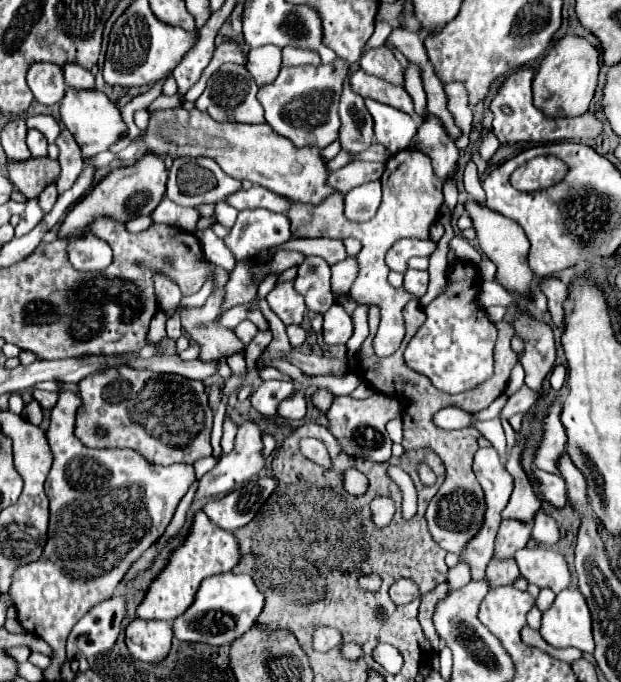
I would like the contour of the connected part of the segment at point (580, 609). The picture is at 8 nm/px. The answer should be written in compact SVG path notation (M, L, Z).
M565 588L557 594L555 602L543 612L541 636L553 648L579 648L581 652L593 652L591 614L583 594L577 588Z

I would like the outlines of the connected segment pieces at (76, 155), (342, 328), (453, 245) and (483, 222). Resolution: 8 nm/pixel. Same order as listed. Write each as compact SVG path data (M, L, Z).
M63 130L59 138L55 140L59 148L59 164L61 164L61 174L57 178L57 190L59 194L65 192L67 188L73 186L77 176L81 174L81 150L77 148L77 142L69 130Z
M333 304L325 312L325 324L323 324L323 340L325 340L325 344L347 344L351 334L353 334L351 316L345 312L343 306Z
M454 236L450 241L450 251L462 260L478 264L482 260L481 253L465 238Z
M467 200L465 208L467 208L467 214L473 220L473 228L477 232L477 242L479 242L481 252L497 266L497 282L507 290L519 292L521 296L515 296L515 300L525 304L527 302L527 292L529 292L531 280L533 280L533 274L531 274L531 270L527 266L529 240L525 238L525 232L521 230L521 226L517 222L489 210L487 206L479 206L473 200Z

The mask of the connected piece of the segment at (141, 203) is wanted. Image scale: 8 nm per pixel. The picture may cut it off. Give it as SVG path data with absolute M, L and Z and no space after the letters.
M145 154L137 160L131 168L117 168L111 174L107 174L85 198L81 198L73 210L63 220L57 238L67 238L67 258L75 270L103 270L111 262L111 250L105 240L97 238L91 232L91 224L99 216L113 218L117 222L127 222L135 216L149 216L165 194L165 182L167 182L167 170L159 156Z

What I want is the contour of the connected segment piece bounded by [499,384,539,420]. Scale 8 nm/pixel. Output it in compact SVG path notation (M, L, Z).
M523 384L513 396L509 396L509 400L507 400L507 404L505 404L505 408L503 408L503 412L501 412L499 418L509 420L513 414L525 414L525 412L535 404L537 396L539 396L539 392L529 390L529 388Z

